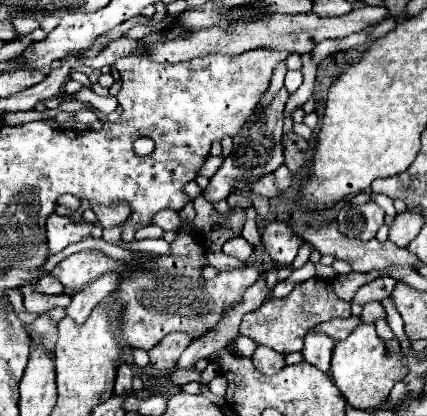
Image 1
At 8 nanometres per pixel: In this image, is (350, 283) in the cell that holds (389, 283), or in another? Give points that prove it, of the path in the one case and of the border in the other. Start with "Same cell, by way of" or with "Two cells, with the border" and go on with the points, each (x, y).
Two cells, with the border (351, 302), (353, 296), (357, 293), (357, 290), (359, 290), (359, 288), (382, 276), (384, 273)

